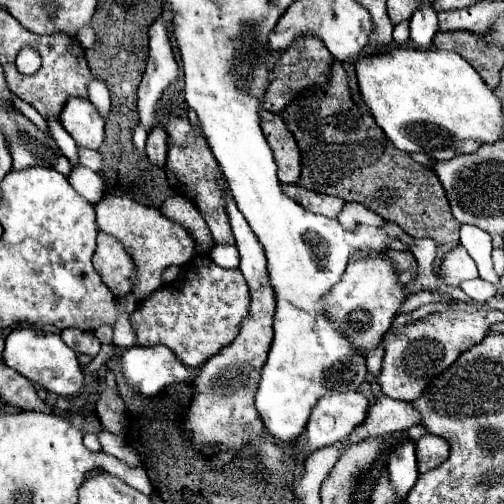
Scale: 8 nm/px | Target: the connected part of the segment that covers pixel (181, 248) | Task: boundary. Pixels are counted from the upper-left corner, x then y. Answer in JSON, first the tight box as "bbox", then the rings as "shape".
{"bbox":[96,196,194,302],"shape":[[[106,196],[96,204],[96,218],[98,218],[98,230],[116,238],[128,256],[134,262],[134,286],[132,296],[136,302],[146,300],[152,296],[158,288],[162,288],[162,272],[168,266],[184,266],[194,256],[194,242],[184,228],[168,218],[164,218],[156,208],[144,206],[128,196]]]}

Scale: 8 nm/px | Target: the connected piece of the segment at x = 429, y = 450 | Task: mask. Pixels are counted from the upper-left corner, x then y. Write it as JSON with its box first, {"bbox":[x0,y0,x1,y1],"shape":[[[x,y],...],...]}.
{"bbox":[416,434,450,474],"shape":[[[426,434],[420,440],[416,440],[416,460],[418,460],[418,472],[426,474],[428,470],[440,466],[450,456],[450,444],[434,434]]]}

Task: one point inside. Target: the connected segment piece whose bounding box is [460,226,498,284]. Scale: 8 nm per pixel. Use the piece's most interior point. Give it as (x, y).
(477, 242)

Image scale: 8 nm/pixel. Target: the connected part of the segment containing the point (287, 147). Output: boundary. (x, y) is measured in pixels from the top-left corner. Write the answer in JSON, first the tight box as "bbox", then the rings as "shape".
{"bbox":[260,112,300,184],"shape":[[[260,112],[260,126],[274,152],[278,180],[282,184],[296,184],[300,180],[300,150],[294,136],[288,132],[282,118],[272,112]]]}

